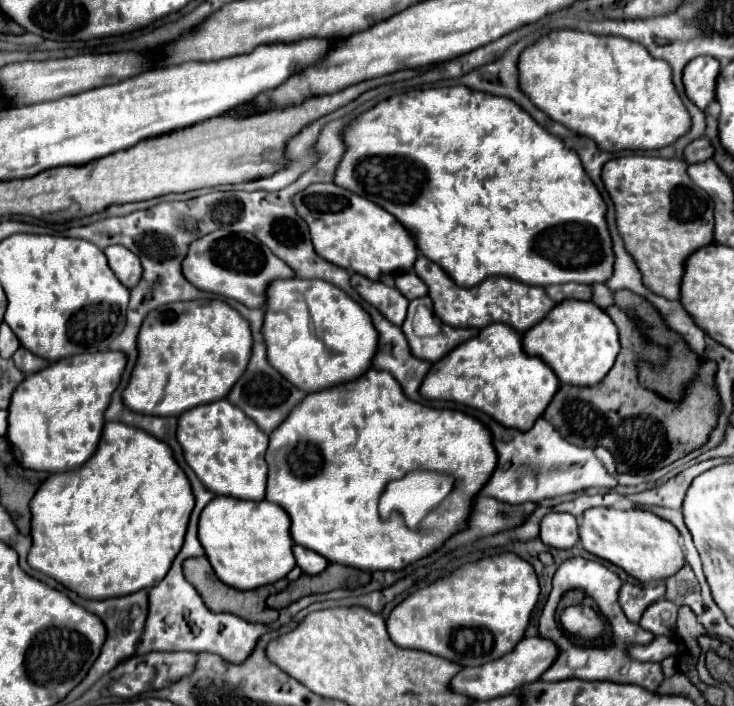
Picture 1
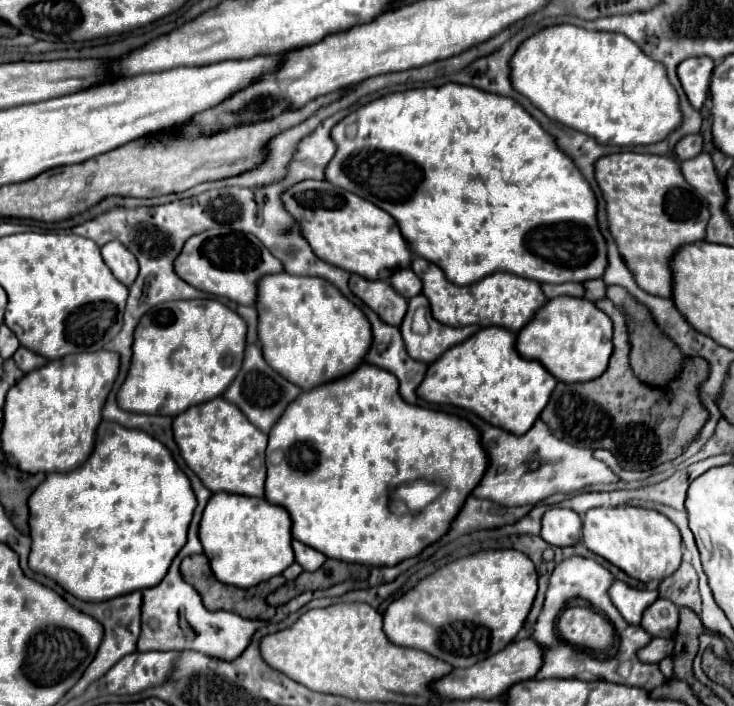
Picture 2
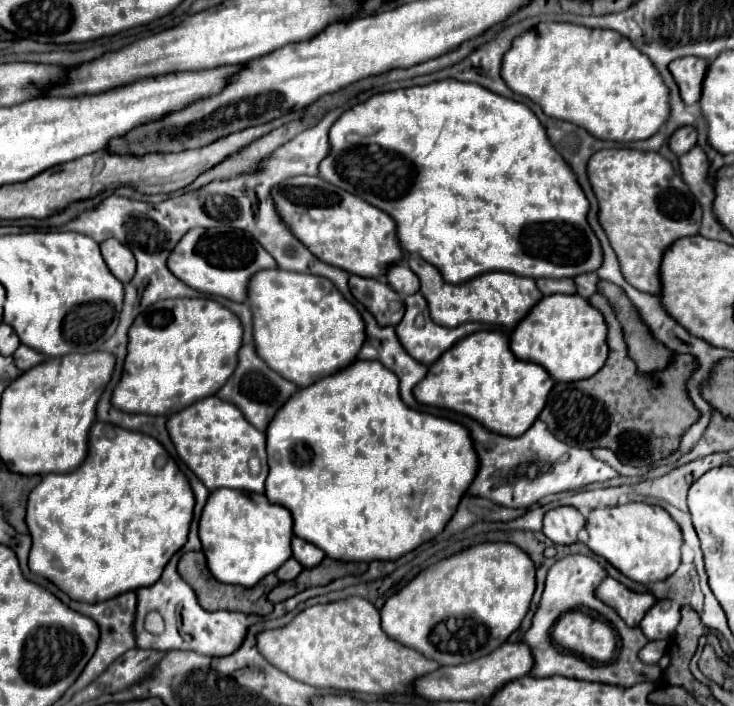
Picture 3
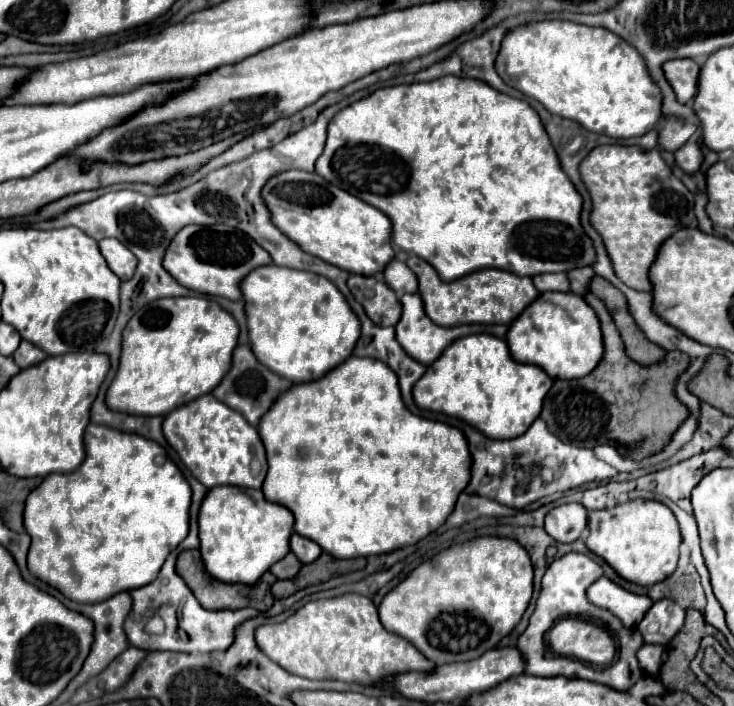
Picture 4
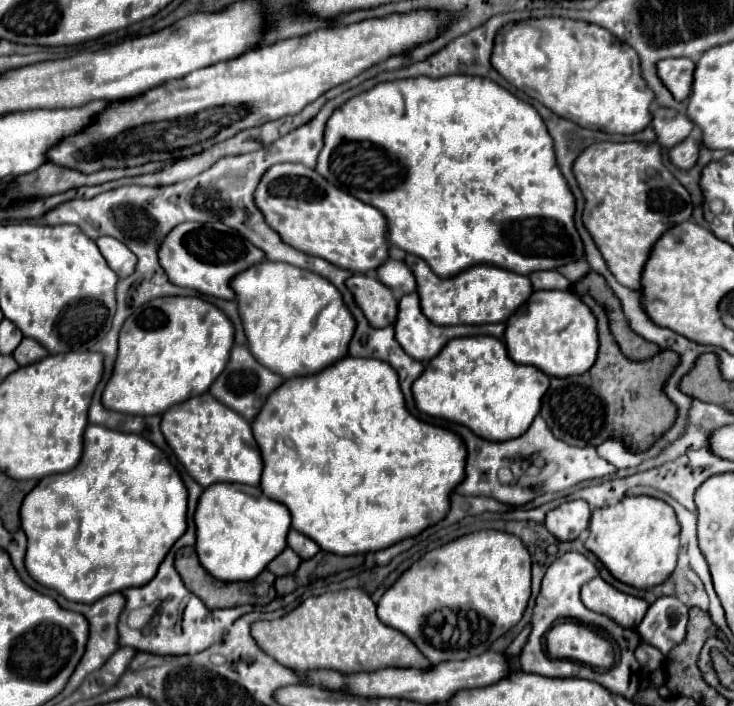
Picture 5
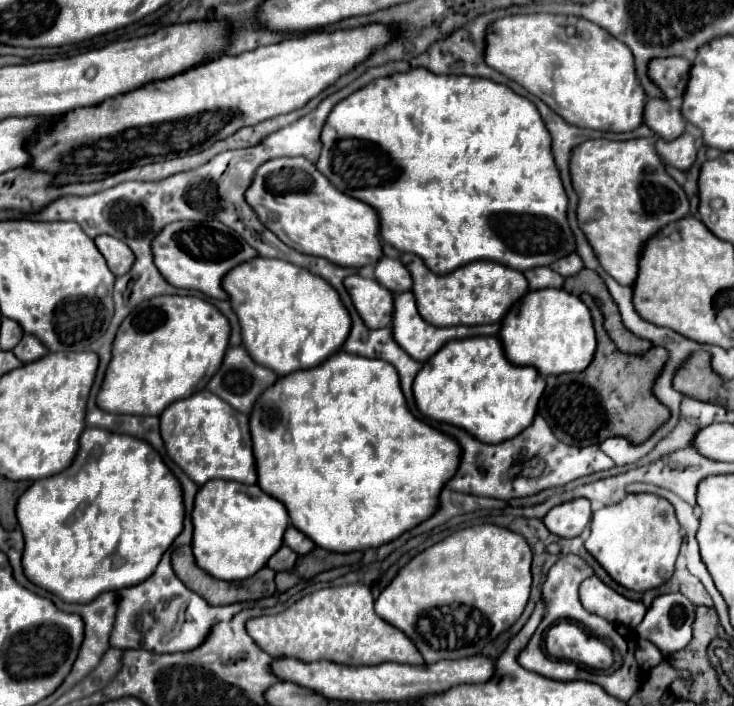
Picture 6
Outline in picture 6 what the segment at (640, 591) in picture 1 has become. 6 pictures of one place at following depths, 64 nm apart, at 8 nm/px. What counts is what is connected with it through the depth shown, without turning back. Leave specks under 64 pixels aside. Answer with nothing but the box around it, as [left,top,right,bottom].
[580,576,646,628]

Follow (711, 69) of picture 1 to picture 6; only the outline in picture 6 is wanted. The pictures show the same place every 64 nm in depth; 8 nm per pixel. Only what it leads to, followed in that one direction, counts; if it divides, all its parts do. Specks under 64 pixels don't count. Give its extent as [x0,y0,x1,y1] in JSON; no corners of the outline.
[648,58,690,98]

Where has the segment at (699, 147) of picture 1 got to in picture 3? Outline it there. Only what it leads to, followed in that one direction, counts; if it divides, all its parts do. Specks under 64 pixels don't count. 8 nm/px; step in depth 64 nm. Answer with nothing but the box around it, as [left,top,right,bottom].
[668,126,696,156]

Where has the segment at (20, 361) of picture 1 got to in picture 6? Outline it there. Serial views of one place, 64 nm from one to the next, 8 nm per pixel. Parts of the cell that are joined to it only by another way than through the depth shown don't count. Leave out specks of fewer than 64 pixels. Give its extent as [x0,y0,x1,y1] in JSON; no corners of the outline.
[12,334,48,362]

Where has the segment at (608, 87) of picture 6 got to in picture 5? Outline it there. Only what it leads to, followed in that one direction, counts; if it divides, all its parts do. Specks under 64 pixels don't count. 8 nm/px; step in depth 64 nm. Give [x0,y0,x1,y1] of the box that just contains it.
[490,18,654,134]

